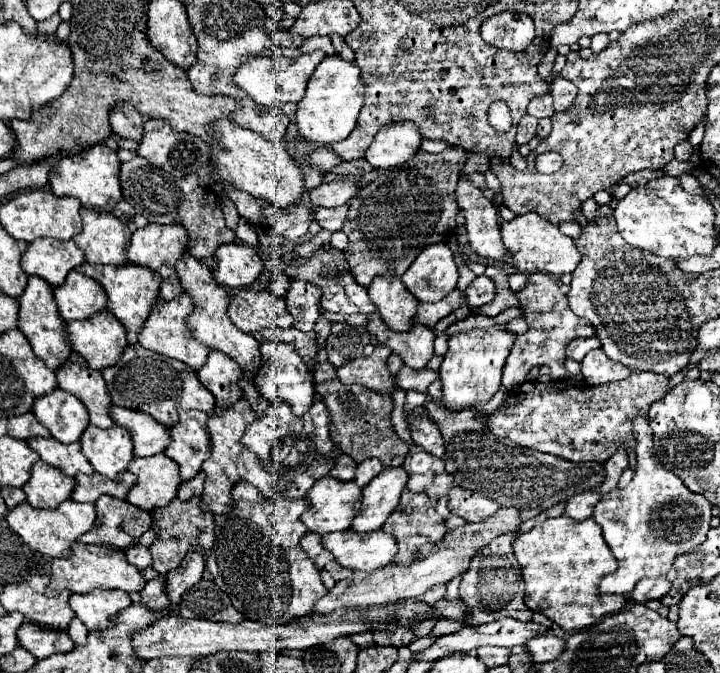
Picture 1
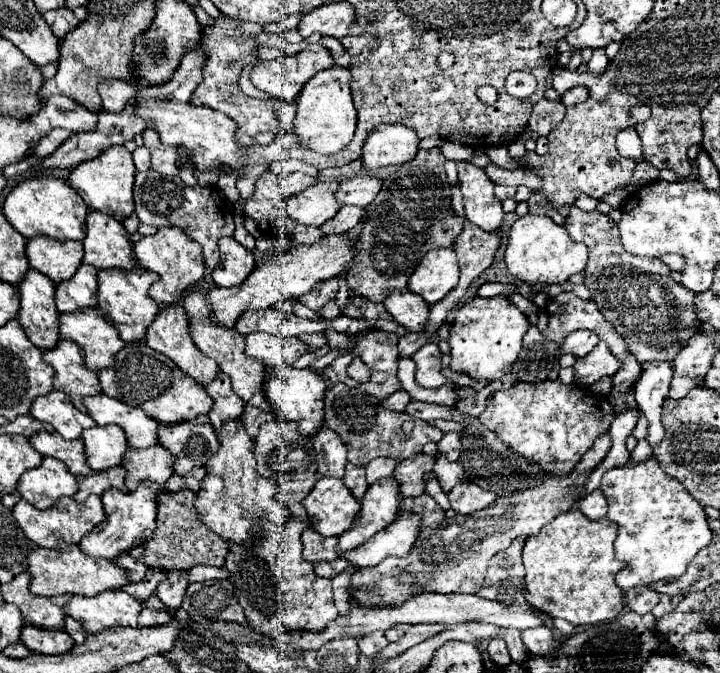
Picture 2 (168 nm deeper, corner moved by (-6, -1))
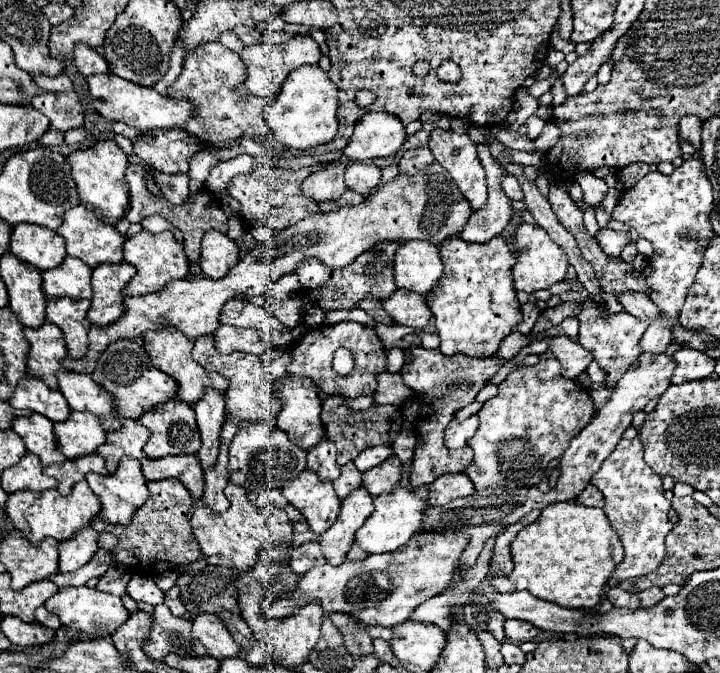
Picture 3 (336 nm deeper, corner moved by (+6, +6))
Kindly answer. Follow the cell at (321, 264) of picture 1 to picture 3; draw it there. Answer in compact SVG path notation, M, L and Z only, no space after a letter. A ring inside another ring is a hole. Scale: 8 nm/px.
M362 300L362 302L358 302L358 308L366 310L366 312L368 312L376 322L380 322L380 324L388 324L388 326L394 324L394 320L384 312L382 302L378 302L378 300Z

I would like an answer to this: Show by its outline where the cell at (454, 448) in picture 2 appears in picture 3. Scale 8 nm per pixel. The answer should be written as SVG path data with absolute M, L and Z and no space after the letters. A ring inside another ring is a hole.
M470 416L464 422L452 420L446 426L446 432L444 432L446 434L444 440L446 440L448 448L462 448L462 446L466 446L468 438L476 432L476 428L478 428L478 416Z

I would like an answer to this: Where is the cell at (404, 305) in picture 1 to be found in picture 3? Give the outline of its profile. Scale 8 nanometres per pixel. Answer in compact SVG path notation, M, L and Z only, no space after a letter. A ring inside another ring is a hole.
M402 288L394 292L388 300L384 300L382 306L396 324L404 324L404 326L420 328L420 330L432 318L432 310L428 308L426 298L422 294L402 290Z

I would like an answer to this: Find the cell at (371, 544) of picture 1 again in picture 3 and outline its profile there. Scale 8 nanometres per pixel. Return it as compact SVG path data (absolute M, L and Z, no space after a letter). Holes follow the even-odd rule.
M398 484L392 492L384 492L374 498L374 512L356 532L356 544L364 548L368 554L392 552L394 548L404 546L410 540L410 536L422 526L422 514L426 508L428 508L426 500L416 496L412 488Z

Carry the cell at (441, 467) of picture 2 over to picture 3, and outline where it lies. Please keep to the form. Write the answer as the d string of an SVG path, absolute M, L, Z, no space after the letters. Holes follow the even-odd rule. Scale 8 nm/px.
M410 346L408 354L414 358L402 368L404 384L421 396L421 410L416 424L417 438L414 450L414 464L410 472L410 484L414 488L428 486L446 472L464 472L464 468L472 462L472 448L464 446L458 450L450 450L444 444L444 428L450 424L454 414L476 400L476 394L482 386L486 386L496 372L502 368L502 360L498 356L476 360L470 356L444 356L440 350L426 350L420 346Z

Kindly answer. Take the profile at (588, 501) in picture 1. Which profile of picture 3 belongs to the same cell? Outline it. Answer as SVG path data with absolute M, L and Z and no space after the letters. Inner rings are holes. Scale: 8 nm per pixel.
M588 484L584 488L584 492L576 498L578 504L584 504L584 506L594 506L594 508L602 508L604 506L604 496L602 492L594 486L594 484Z

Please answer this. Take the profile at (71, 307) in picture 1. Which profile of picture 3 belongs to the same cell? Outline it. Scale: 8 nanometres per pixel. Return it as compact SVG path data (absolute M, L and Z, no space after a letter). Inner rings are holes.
M66 256L60 266L42 274L42 290L48 298L92 298L90 272L80 258Z

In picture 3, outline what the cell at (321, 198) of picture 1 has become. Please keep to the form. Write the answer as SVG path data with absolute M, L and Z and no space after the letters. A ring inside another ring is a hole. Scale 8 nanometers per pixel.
M350 164L346 168L346 186L368 196L380 182L382 170L376 164Z

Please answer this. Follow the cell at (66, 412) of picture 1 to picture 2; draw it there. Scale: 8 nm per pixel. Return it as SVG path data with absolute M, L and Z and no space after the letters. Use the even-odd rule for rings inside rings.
M52 389L48 395L36 397L30 413L36 419L52 425L64 439L80 439L84 429L96 425L96 421L90 415L78 411L72 405L70 397L64 395L64 391L56 389Z

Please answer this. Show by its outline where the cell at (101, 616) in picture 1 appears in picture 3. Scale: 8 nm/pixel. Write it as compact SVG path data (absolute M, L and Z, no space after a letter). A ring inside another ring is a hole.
M88 586L60 588L44 606L46 606L48 612L52 612L52 614L56 614L60 618L62 626L70 632L72 640L108 638L130 616L118 596L108 594L108 592L100 592L100 590L94 590L94 588L88 588Z

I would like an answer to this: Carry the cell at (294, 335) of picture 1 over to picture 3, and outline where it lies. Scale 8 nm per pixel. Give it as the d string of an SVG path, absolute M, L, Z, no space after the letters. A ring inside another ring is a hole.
M220 324L216 332L212 332L212 340L218 352L222 354L232 354L236 350L240 352L250 352L250 354L262 354L268 350L268 342L260 338L256 330L246 330L246 328L236 328L236 326L226 326Z

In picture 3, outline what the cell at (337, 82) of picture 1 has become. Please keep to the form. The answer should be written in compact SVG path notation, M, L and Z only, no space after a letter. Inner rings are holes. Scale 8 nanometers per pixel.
M300 66L282 84L278 98L266 108L264 120L272 136L294 150L308 150L328 144L338 132L338 88L330 82L320 66Z

